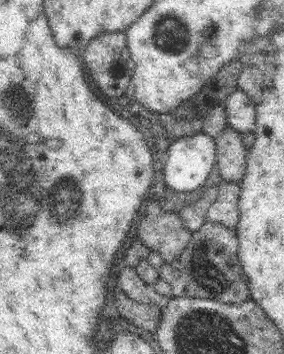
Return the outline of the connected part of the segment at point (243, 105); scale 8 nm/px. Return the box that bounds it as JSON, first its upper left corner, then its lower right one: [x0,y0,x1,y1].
[223,89,255,133]

